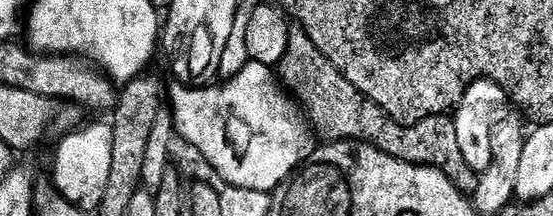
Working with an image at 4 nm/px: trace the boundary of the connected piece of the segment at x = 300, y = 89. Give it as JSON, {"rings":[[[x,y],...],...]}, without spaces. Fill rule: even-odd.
{"rings":[[[301,28],[291,29],[288,48],[276,67],[280,81],[296,99],[304,111],[313,133],[327,143],[366,142],[388,156],[411,162],[417,166],[435,166],[442,170],[456,184],[460,193],[472,196],[478,187],[479,171],[468,168],[464,152],[456,140],[456,124],[453,117],[433,114],[411,126],[392,120],[370,98],[366,98],[336,67],[324,57],[320,48]],[[322,137],[322,138],[321,138]]]}

